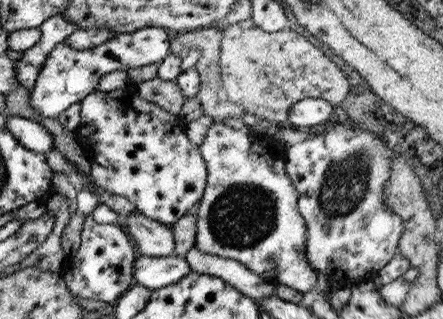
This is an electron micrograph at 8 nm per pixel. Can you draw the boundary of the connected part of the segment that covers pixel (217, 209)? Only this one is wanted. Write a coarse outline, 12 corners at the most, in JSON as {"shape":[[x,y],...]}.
{"shape":[[208,124],[196,246],[301,293],[284,145]]}

